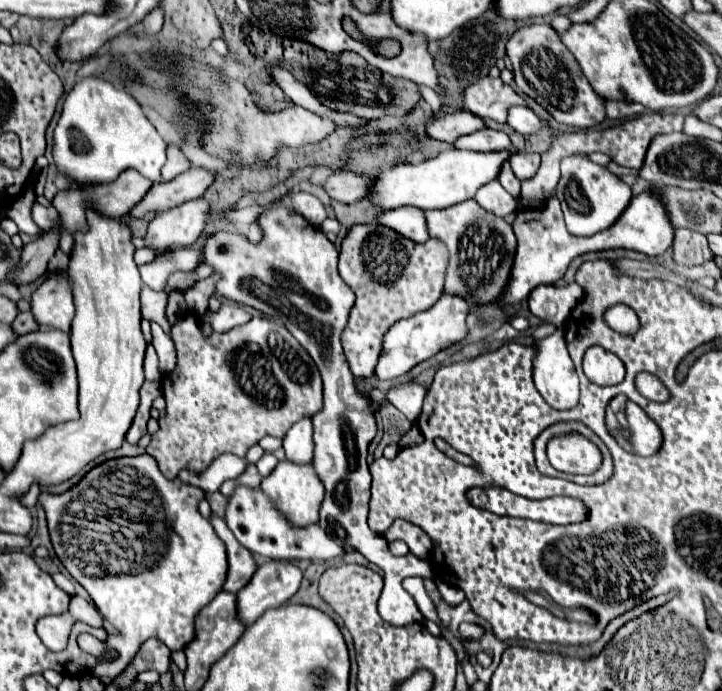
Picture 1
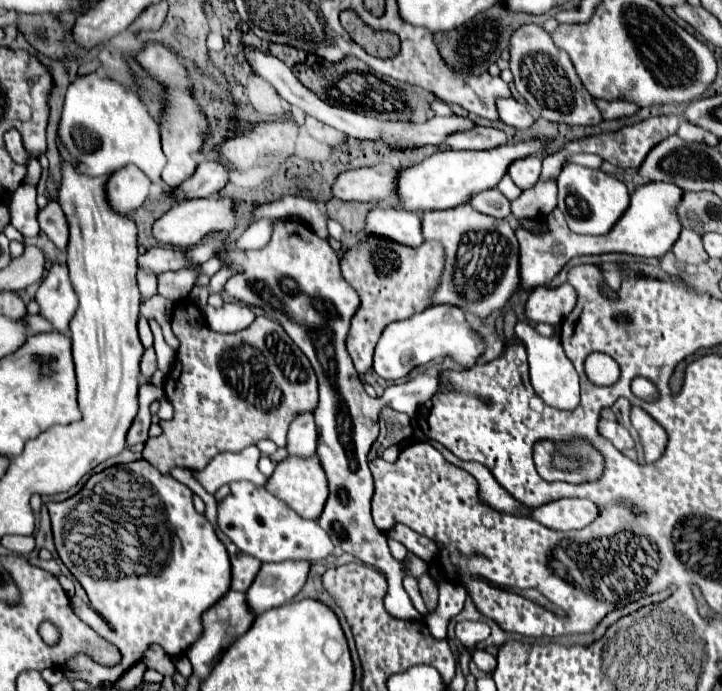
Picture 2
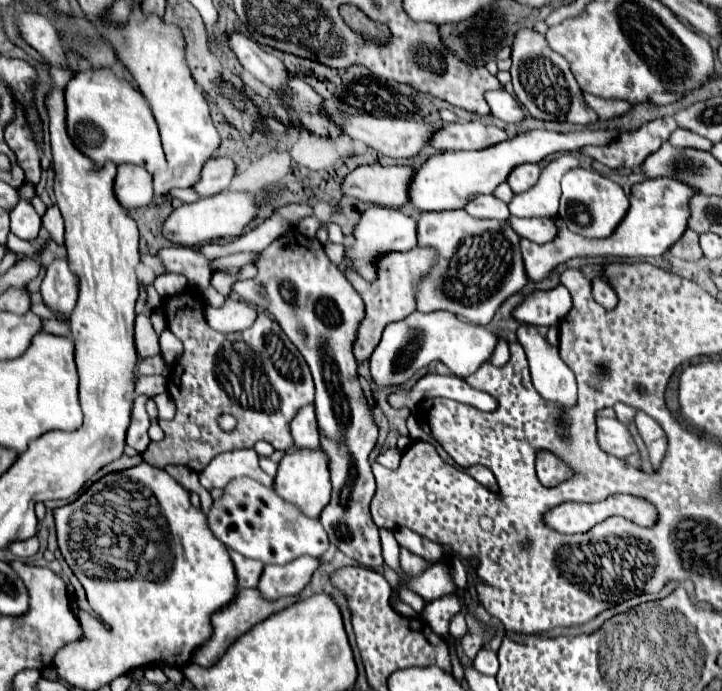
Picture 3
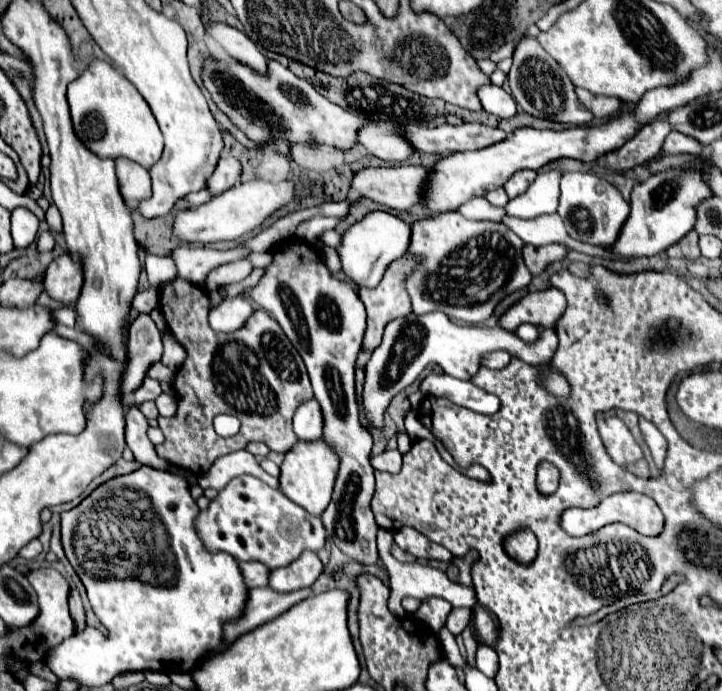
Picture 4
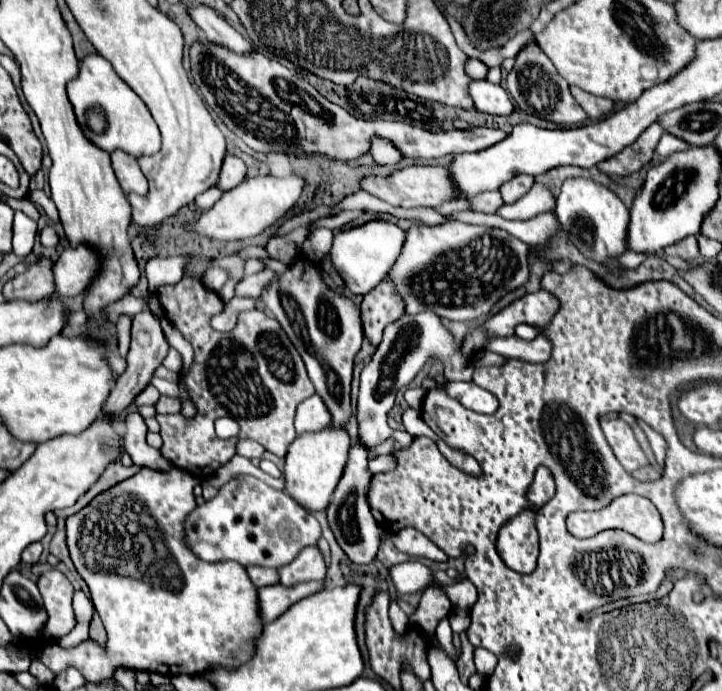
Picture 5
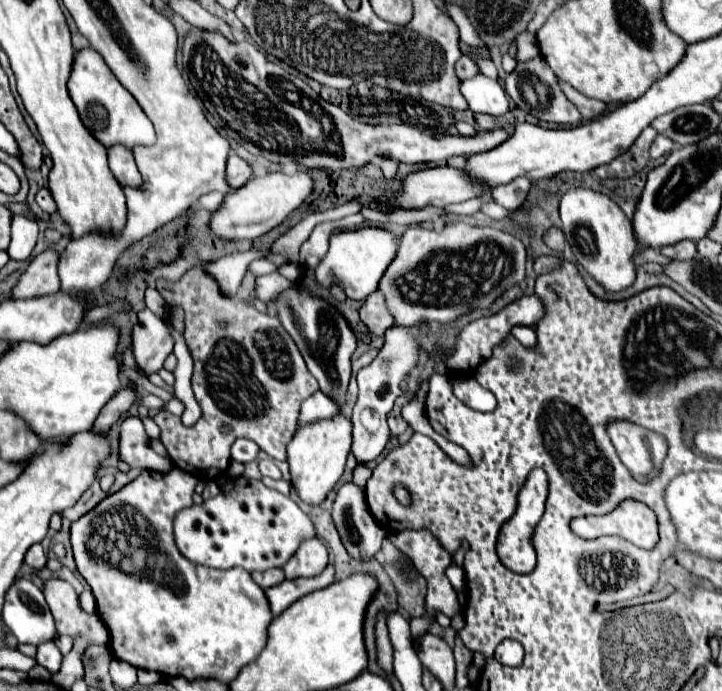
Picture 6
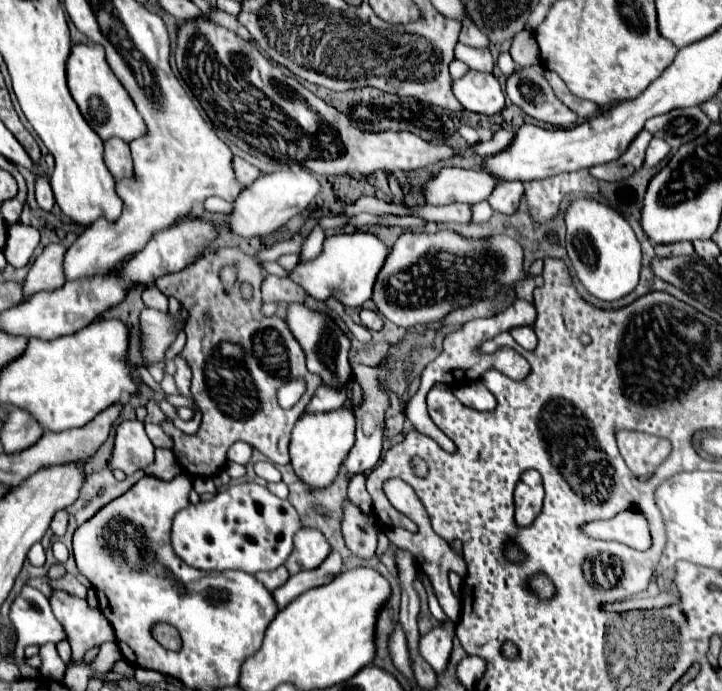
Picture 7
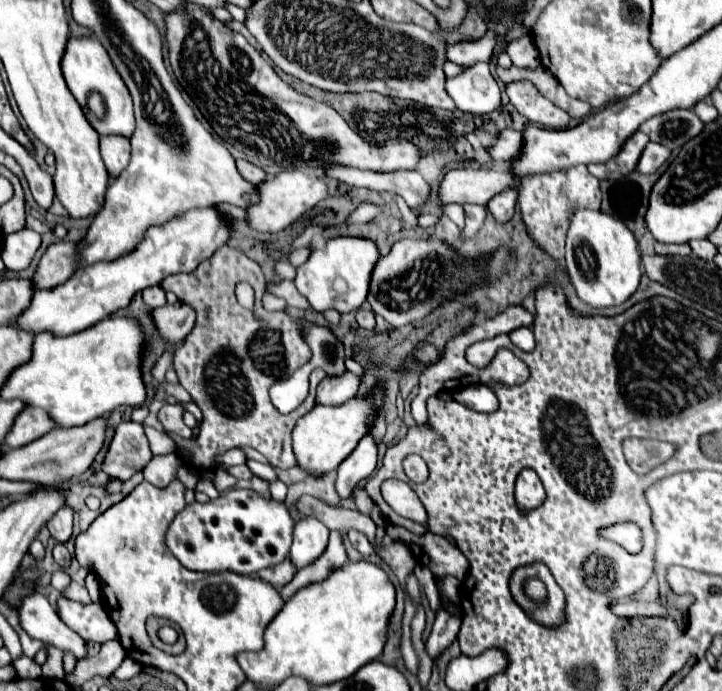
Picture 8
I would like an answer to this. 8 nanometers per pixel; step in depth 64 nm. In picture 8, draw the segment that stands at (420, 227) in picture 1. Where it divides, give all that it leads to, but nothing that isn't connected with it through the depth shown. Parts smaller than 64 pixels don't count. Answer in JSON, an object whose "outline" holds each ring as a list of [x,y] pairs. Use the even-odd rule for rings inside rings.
{"outline":[[[356,236],[330,238],[322,250],[310,254],[310,258],[296,268],[294,284],[308,298],[310,306],[318,312],[334,308],[342,314],[360,308],[368,296],[368,282],[372,278],[372,268],[380,260],[380,250],[376,242]]]}

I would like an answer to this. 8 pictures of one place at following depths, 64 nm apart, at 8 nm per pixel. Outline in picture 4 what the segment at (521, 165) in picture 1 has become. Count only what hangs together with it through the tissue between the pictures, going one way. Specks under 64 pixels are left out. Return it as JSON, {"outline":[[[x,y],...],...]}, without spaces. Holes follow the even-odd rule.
{"outline":[[[522,170],[522,172],[516,172],[506,184],[504,184],[504,190],[510,198],[514,196],[520,196],[528,190],[530,182],[534,182],[534,178],[538,176],[538,172],[532,172],[532,170]]]}

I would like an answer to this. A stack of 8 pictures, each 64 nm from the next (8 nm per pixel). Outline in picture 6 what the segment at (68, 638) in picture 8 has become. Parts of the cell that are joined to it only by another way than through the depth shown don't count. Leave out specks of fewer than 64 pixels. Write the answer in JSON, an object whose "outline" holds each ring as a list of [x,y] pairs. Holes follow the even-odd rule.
{"outline":[[[16,578],[6,592],[2,620],[20,644],[42,644],[56,636],[44,594],[26,578]]]}

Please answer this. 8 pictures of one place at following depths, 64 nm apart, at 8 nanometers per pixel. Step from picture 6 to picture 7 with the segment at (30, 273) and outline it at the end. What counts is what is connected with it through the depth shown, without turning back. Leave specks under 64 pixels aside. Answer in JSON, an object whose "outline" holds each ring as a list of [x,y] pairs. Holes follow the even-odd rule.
{"outline":[[[48,244],[42,254],[34,260],[26,280],[22,282],[22,294],[24,298],[30,298],[36,292],[42,290],[54,290],[64,284],[62,274],[62,258],[66,248],[62,244]]]}

